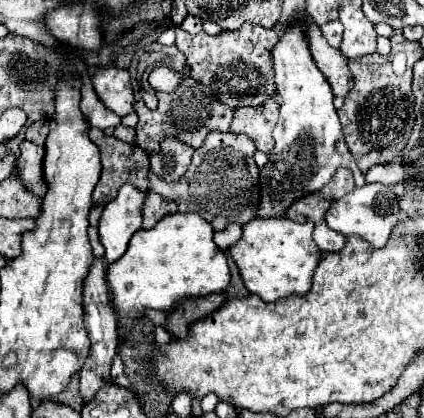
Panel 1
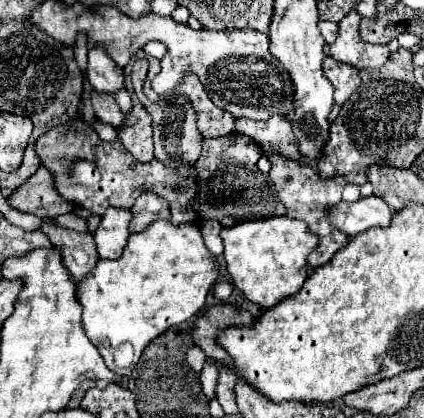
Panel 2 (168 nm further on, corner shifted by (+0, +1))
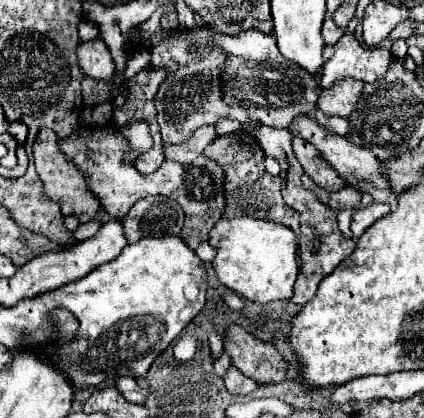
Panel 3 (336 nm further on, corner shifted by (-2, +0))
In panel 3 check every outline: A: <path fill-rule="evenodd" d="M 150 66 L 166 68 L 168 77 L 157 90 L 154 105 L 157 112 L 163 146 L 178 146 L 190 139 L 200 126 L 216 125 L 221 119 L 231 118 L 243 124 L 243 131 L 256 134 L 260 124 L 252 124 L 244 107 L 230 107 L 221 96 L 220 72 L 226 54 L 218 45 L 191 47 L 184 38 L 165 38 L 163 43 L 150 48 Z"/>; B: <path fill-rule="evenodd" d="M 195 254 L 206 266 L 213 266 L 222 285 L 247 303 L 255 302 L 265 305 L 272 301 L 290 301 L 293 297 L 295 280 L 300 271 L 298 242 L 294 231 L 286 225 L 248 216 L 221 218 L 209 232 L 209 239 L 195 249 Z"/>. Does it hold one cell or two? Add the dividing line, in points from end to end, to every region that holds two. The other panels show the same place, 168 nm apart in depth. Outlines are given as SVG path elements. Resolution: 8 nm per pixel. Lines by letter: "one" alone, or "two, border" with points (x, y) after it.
A: one
B: two, border (208, 239), (216, 248), (216, 254), (211, 264)

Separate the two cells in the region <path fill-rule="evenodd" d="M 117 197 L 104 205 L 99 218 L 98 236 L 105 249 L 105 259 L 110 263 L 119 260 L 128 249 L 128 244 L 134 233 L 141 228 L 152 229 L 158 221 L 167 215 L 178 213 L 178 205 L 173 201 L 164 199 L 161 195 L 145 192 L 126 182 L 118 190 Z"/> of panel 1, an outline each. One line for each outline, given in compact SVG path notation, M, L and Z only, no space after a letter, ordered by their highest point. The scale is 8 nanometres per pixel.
M126 182L117 197L104 205L99 218L98 236L110 263L119 260L128 249L134 233L142 228L144 201L148 192Z
M148 192L143 207L142 228L152 229L158 221L175 213L178 213L175 202L164 199L157 193Z

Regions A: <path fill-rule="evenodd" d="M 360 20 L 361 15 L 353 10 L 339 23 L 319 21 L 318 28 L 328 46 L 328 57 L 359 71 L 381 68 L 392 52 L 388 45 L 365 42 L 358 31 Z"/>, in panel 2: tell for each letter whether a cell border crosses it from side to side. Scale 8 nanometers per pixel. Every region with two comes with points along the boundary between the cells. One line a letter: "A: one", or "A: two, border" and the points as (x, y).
A: two, border (338, 23), (336, 37), (328, 46)

